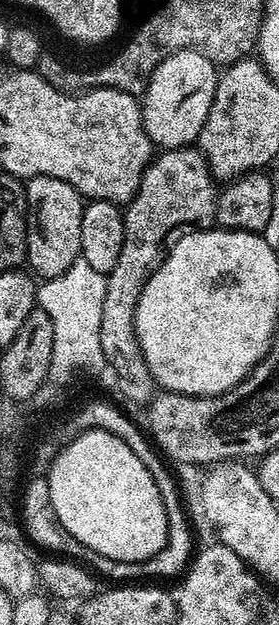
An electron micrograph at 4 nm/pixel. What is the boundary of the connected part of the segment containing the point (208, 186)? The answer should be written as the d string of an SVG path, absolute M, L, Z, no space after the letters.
M192 145L160 150L143 170L137 193L125 205L125 241L121 241L117 265L106 275L105 306L101 309L101 353L107 367L115 370L120 379L120 393L131 403L150 404L157 394L157 384L149 373L149 365L145 365L135 332L141 289L145 289L151 274L163 264L169 240L176 232L180 229L207 229L215 223L216 202L217 181L211 176L202 151Z

